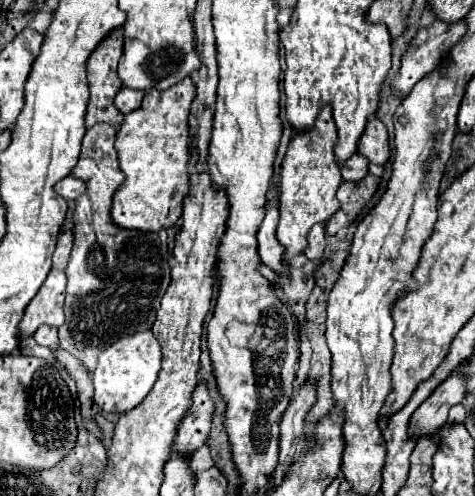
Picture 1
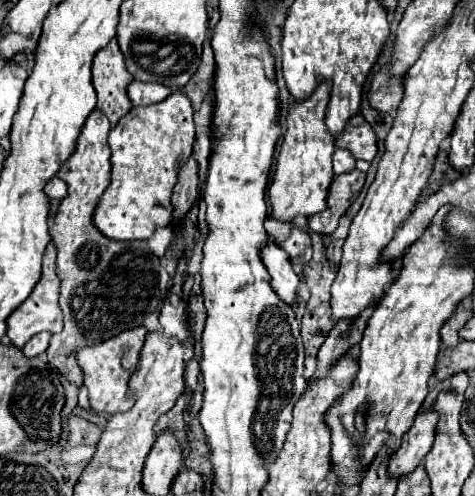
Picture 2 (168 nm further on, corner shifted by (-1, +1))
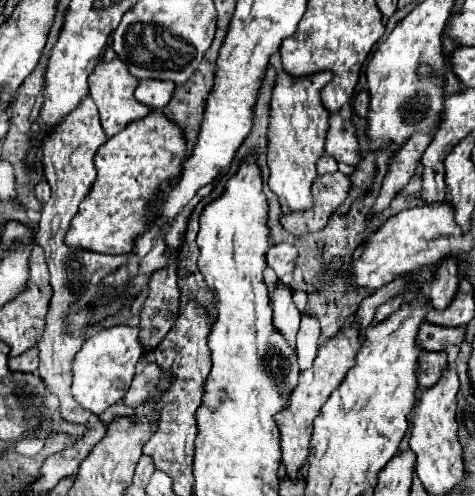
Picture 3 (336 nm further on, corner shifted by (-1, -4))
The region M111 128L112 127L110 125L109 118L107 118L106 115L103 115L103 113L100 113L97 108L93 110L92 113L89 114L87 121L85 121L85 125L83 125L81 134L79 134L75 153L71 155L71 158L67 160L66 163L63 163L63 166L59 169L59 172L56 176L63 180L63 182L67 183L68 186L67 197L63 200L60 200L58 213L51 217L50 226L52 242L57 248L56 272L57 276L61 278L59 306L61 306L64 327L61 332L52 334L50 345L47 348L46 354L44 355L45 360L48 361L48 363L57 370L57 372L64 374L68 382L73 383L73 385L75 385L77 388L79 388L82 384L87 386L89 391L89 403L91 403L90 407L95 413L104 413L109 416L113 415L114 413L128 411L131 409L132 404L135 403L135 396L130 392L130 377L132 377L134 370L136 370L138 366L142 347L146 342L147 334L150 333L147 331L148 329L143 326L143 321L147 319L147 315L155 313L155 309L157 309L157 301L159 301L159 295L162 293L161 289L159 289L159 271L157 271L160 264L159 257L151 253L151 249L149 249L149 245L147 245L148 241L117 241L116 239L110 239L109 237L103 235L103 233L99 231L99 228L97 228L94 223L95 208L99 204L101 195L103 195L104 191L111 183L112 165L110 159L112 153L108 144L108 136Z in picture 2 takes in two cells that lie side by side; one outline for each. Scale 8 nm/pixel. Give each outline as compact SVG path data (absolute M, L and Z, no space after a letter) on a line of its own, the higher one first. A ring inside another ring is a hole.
M98 109L89 114L85 121L75 153L63 163L56 177L67 183L67 197L60 200L58 213L51 217L51 238L57 248L57 276L61 278L59 306L63 315L63 330L52 334L50 345L44 355L45 360L53 366L57 372L64 374L68 382L77 388L84 384L84 371L79 366L77 354L83 347L100 345L111 337L116 337L122 331L130 331L134 327L143 326L147 315L155 313L157 301L161 295L159 289L159 257L151 253L147 240L117 241L103 235L95 226L95 208L99 199L111 183L111 149L108 144L108 136L111 130L109 118Z
M144 326L134 327L130 331L122 331L116 337L103 341L100 345L83 347L77 359L84 371L84 385L87 386L90 407L95 413L113 415L131 409L135 396L130 392L130 377L134 374L140 361L140 353L147 338Z

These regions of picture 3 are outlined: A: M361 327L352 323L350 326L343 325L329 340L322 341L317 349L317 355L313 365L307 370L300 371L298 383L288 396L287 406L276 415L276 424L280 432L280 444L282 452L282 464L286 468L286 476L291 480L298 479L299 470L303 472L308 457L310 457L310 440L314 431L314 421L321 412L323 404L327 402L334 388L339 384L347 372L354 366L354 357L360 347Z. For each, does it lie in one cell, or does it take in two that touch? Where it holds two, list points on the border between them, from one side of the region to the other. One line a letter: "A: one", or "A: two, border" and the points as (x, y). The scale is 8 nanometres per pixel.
A: one

